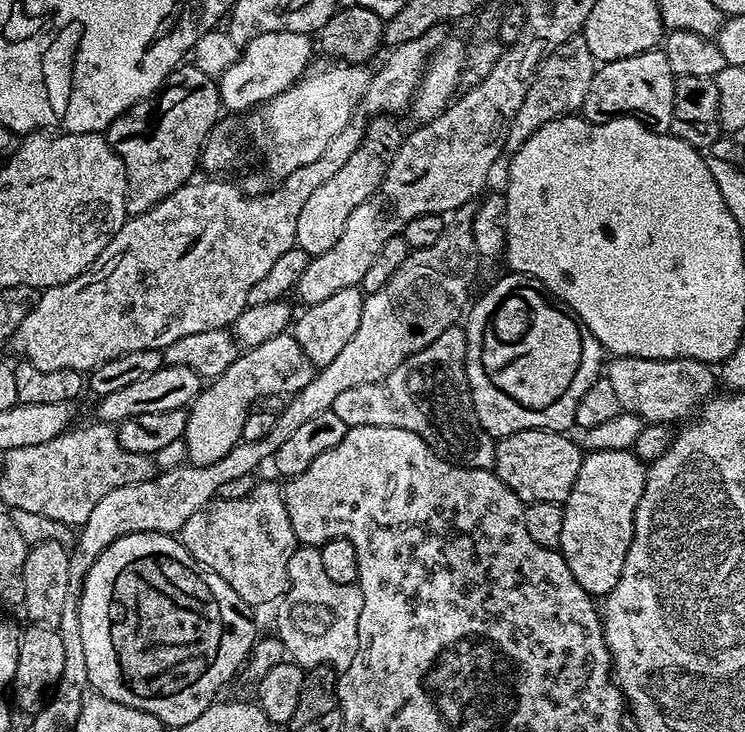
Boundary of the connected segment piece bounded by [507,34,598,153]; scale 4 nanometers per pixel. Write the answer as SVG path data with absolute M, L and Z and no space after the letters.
M583 35L571 36L566 42L562 42L562 46L554 49L536 69L536 79L530 90L526 90L526 98L508 131L507 151L518 151L526 138L530 138L534 130L546 126L546 122L579 113L586 102L586 94L590 91L590 82L594 82L597 67L598 61L586 46Z

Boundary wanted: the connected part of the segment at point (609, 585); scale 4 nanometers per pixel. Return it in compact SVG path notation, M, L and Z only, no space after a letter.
M627 448L588 452L578 470L578 478L570 490L568 499L562 505L564 517L558 551L563 556L566 566L570 566L574 582L578 582L578 586L582 586L582 590L586 590L593 598L607 598L614 586L618 586L618 578L622 578L622 566L626 566L626 554L630 550L634 534L634 518L647 477L648 468L645 461L638 459L636 453Z

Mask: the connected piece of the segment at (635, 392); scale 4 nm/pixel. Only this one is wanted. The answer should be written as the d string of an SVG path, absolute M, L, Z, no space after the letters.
M617 356L606 364L606 379L614 386L625 412L634 412L648 422L677 422L692 412L692 407L714 384L714 372L700 360L647 360Z

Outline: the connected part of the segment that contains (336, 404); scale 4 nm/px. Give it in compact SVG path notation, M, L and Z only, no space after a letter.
M457 326L446 330L442 334L438 334L438 338L434 338L434 342L430 342L430 346L418 350L412 359L402 362L402 366L398 366L398 370L394 370L394 374L390 374L384 380L380 380L377 384L354 386L354 390L346 390L346 394L338 394L338 398L334 398L330 411L338 414L338 418L342 418L342 422L346 422L349 428L357 428L358 426L386 426L387 428L397 428L398 430L410 430L414 434L418 434L418 438L425 440L439 456L450 458L454 464L461 464L463 468L491 469L496 463L496 440L482 427L476 417L474 402L472 401L472 391L468 385L468 375L466 374L467 345L468 333L463 327Z

